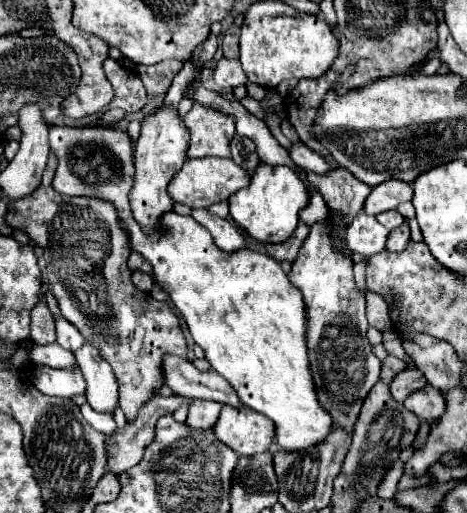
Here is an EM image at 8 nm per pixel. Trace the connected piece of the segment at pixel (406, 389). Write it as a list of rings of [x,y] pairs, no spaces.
[[[408,367],[404,369],[402,373],[398,373],[398,377],[394,377],[394,381],[390,383],[390,395],[394,397],[394,401],[398,403],[404,403],[406,397],[418,389],[422,389],[426,383],[424,375],[414,369],[414,367]]]

